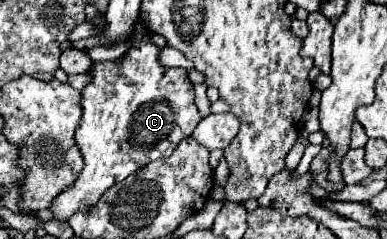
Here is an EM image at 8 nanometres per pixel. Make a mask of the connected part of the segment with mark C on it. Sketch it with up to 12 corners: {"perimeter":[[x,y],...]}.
{"perimeter":[[139,19],[123,63],[81,91],[79,177],[49,211],[67,223],[175,151],[201,115]]}

